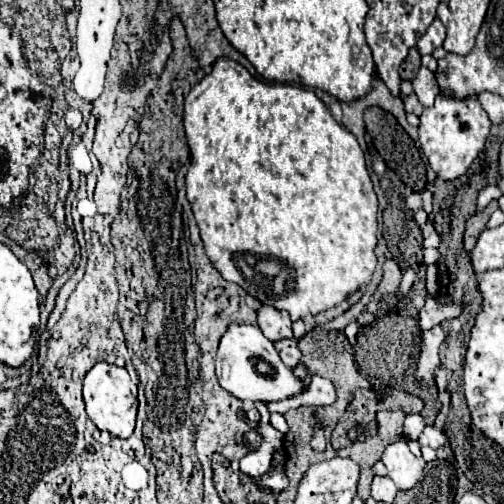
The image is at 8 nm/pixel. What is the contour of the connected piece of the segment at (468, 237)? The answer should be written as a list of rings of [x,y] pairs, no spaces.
[[[491,202],[481,214],[475,214],[475,216],[471,216],[471,218],[467,220],[467,230],[465,230],[465,250],[467,250],[467,252],[471,252],[471,250],[475,248],[479,234],[487,228],[487,222],[489,222],[491,212],[497,210],[497,208],[499,208],[499,204],[497,204],[497,202]]]

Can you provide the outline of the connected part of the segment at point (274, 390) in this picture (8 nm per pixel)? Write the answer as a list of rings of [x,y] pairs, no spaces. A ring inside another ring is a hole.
[[[229,326],[229,330],[223,334],[219,350],[217,350],[217,360],[215,360],[215,370],[217,370],[217,380],[223,390],[227,390],[231,396],[237,400],[251,400],[251,402],[281,402],[287,398],[293,398],[309,388],[305,380],[293,374],[289,366],[285,366],[273,348],[273,342],[263,336],[263,332],[257,326]],[[265,362],[271,370],[265,374],[259,370],[259,364]]]

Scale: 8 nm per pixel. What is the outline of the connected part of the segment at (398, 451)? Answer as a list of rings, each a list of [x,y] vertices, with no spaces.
[[[397,440],[383,450],[383,464],[389,470],[389,478],[397,484],[399,490],[409,490],[421,478],[425,460],[417,458],[405,440]]]

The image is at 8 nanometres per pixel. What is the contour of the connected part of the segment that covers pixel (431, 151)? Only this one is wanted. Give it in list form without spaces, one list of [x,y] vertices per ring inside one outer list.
[[[439,92],[435,104],[431,108],[425,108],[419,118],[419,140],[435,174],[443,180],[455,180],[465,176],[473,160],[485,148],[485,142],[491,132],[491,120],[487,112],[481,108],[479,98],[473,94],[465,100],[453,100],[453,96]]]

